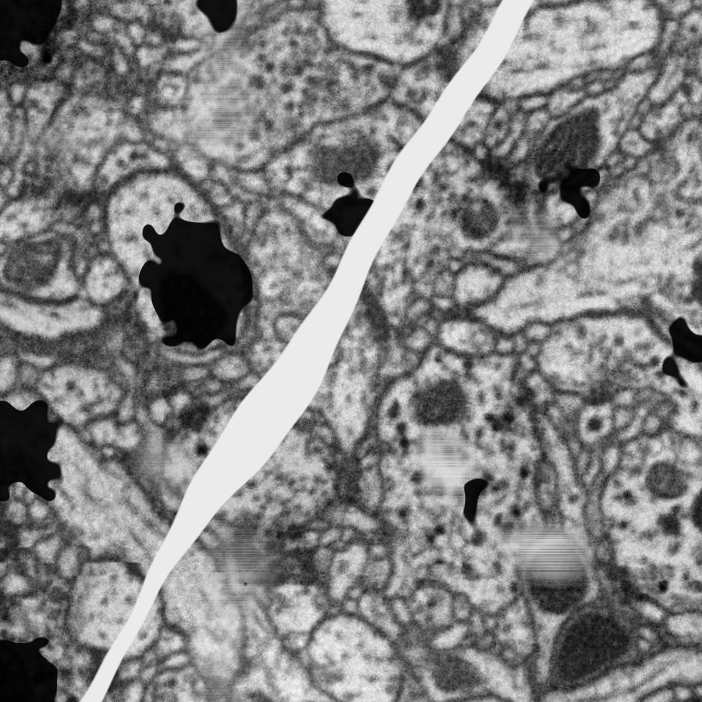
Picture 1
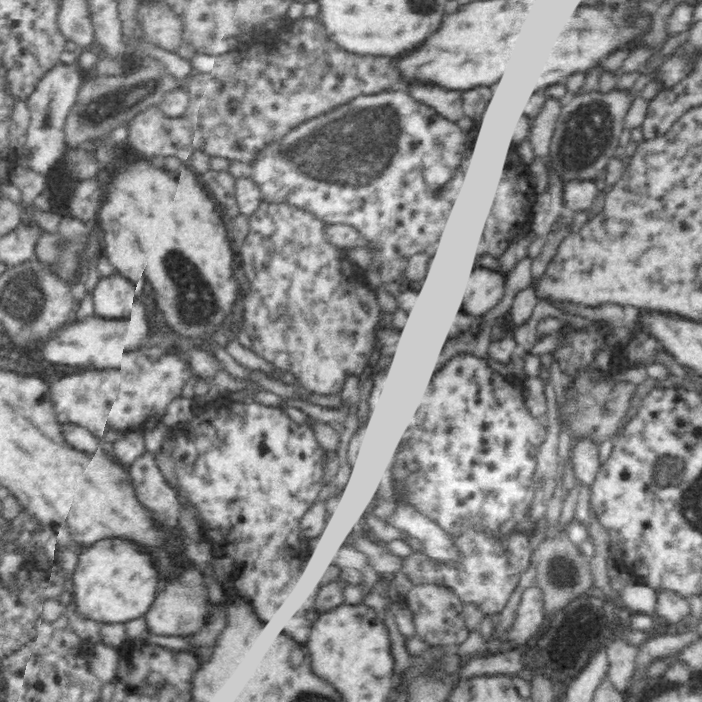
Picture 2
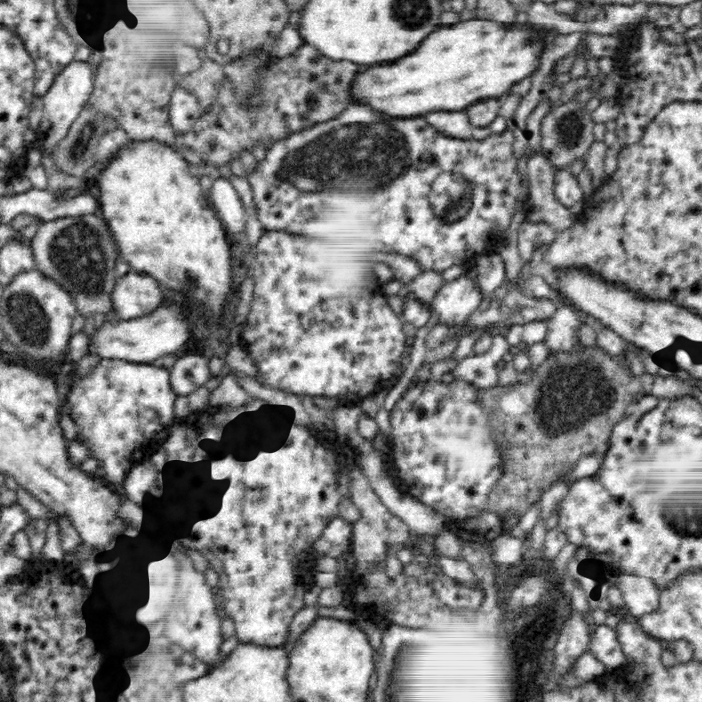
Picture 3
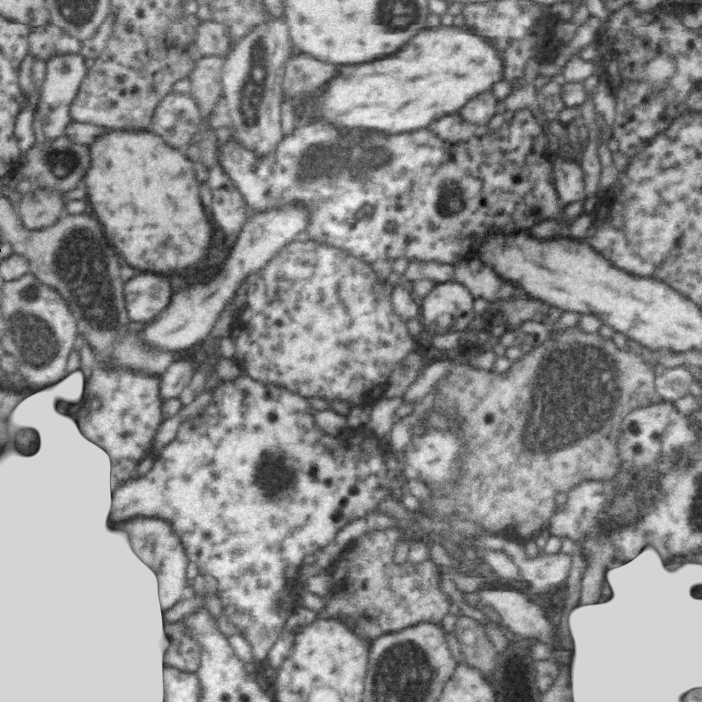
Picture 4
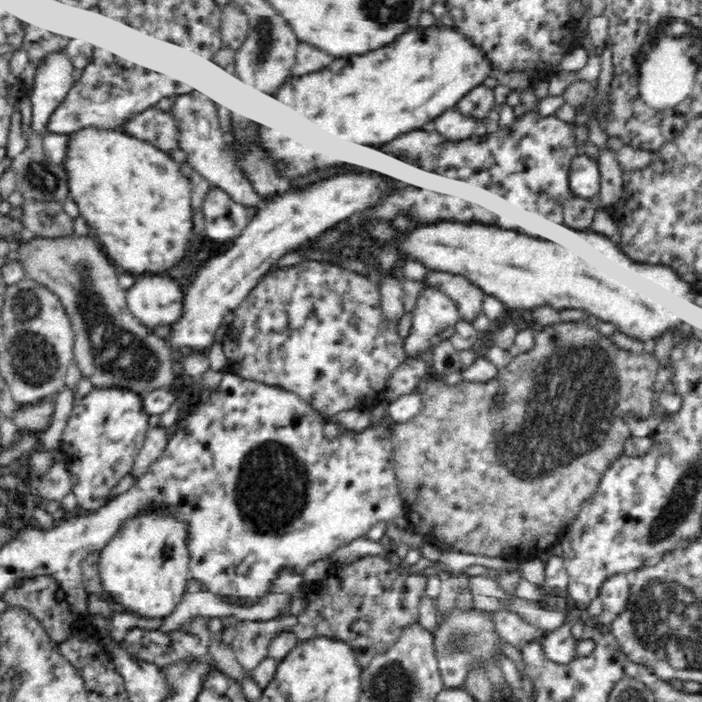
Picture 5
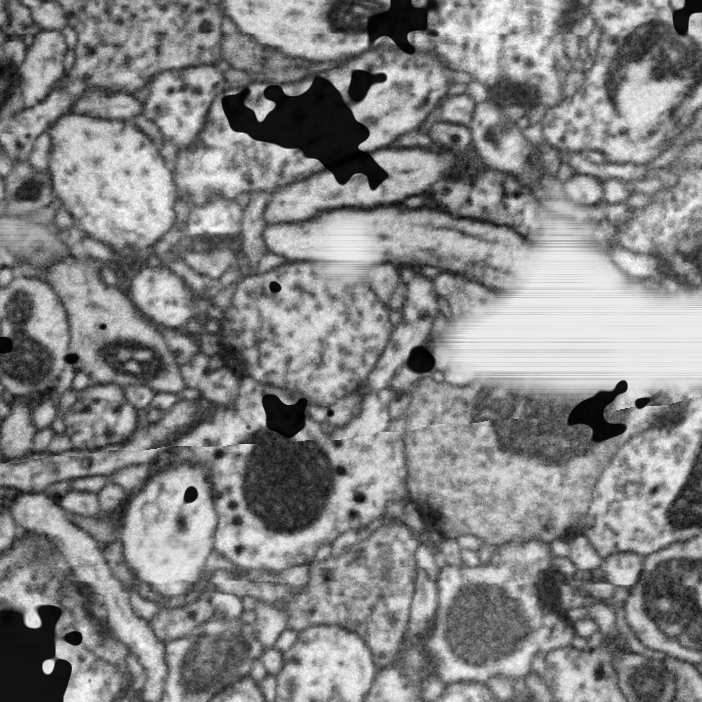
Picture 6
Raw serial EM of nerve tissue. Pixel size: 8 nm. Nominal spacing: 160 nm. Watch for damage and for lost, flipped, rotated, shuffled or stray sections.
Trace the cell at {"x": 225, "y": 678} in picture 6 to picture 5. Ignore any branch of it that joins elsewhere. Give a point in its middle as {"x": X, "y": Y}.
{"x": 184, "y": 677}

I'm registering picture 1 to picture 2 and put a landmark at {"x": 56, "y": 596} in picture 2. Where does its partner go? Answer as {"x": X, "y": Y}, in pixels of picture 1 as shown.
{"x": 64, "y": 609}

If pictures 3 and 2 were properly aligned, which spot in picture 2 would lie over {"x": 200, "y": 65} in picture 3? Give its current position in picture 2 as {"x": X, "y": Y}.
{"x": 187, "y": 68}

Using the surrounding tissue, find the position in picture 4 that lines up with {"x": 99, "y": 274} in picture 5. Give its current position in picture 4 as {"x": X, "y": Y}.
{"x": 102, "y": 269}

